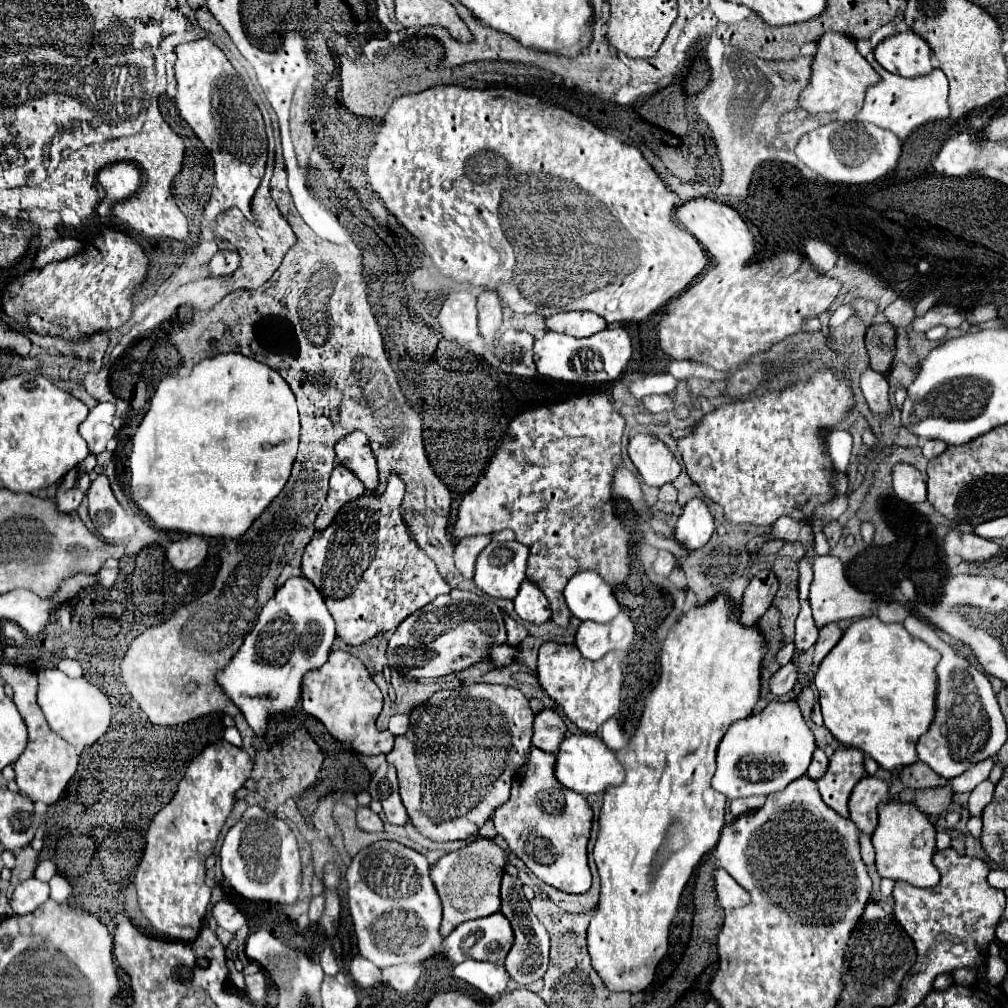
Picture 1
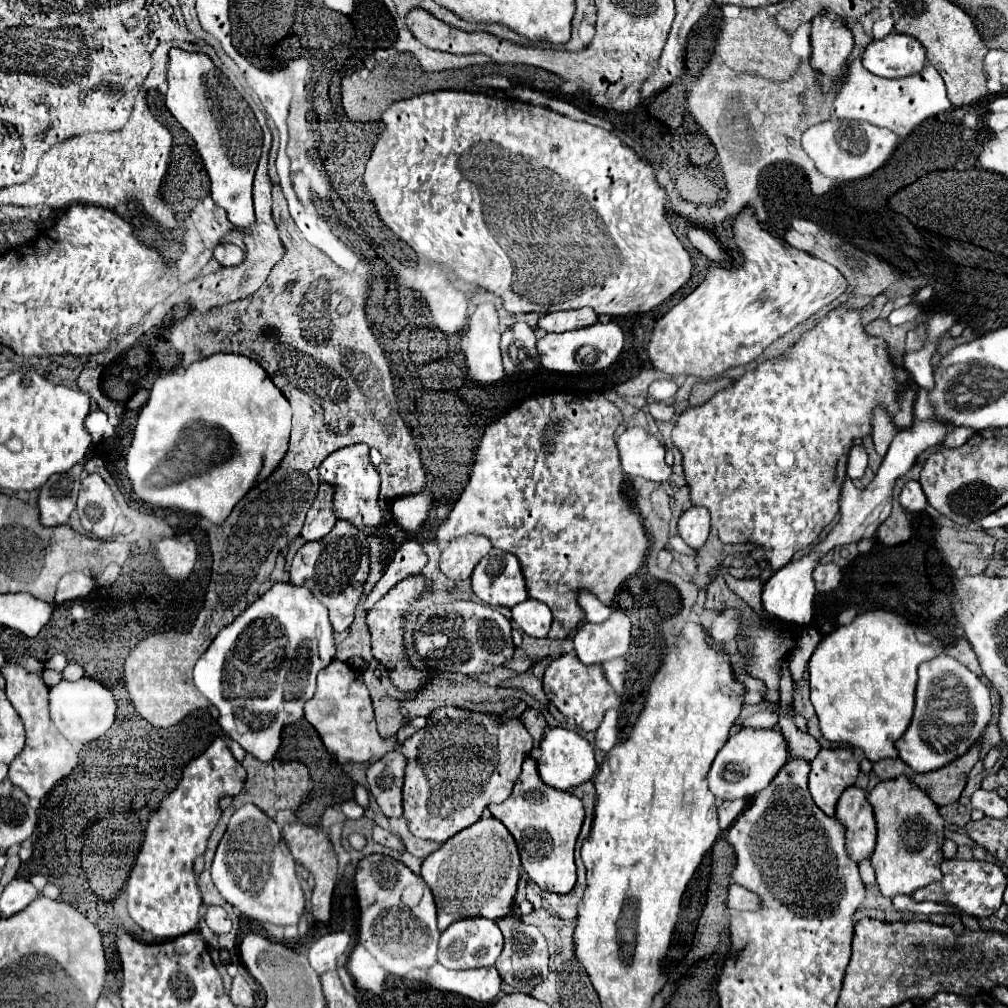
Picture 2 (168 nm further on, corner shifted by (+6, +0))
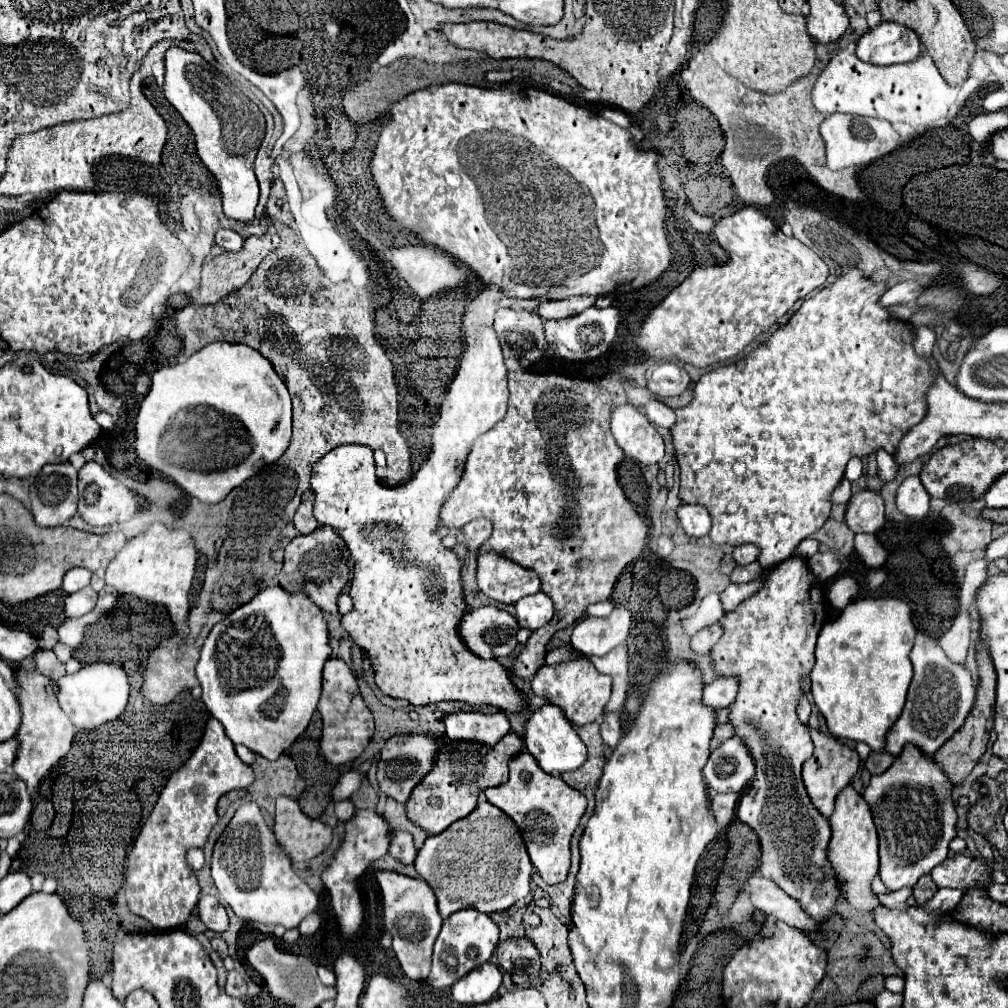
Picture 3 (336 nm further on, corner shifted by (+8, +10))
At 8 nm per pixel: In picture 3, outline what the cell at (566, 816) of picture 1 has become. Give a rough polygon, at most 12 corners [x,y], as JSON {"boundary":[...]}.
{"boundary":[[532,754],[484,790],[524,838],[546,884],[566,880],[582,792]]}

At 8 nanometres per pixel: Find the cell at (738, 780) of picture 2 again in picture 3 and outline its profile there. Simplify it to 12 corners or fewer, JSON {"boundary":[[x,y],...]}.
{"boundary":[[740,736],[722,742],[704,766],[714,792],[742,792],[756,764]]}

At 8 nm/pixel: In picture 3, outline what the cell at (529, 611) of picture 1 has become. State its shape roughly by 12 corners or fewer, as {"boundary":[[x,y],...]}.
{"boundary":[[544,592],[524,596],[516,606],[518,624],[532,632],[554,616]]}

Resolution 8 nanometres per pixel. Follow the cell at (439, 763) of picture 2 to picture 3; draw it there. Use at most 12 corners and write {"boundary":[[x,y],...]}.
{"boundary":[[444,736],[432,770],[406,802],[428,834],[476,808],[508,780],[524,742]]}

